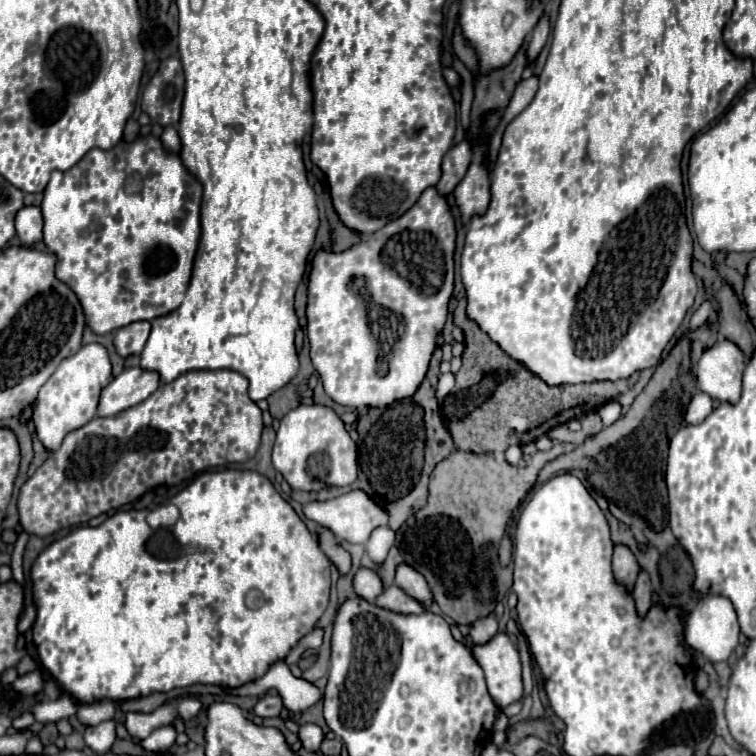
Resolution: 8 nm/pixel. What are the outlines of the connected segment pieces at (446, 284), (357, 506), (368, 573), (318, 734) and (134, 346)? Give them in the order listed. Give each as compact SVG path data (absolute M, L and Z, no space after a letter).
M435 187L425 189L419 201L399 219L389 221L383 229L375 231L367 241L355 245L353 249L347 249L343 253L333 253L333 251L319 251L313 259L311 275L309 275L309 303L307 303L307 337L311 345L311 361L313 367L317 369L327 395L337 401L339 405L345 407L387 407L397 399L411 397L417 387L421 385L429 359L435 351L435 339L437 333L443 329L445 319L447 319L447 309L449 309L449 299L453 295L453 251L455 251L455 221L449 211L447 201L437 193Z
M351 491L351 493L345 493L331 501L307 503L307 505L303 505L303 515L307 519L315 521L319 527L335 533L335 537L349 541L349 543L367 543L367 539L375 527L387 525L387 513L377 503L373 503L363 491Z
M359 569L353 575L353 593L365 601L375 601L379 597L379 593L383 591L383 581L379 579L377 573L373 573L371 569Z
M313 723L301 725L301 729L299 729L299 739L301 739L301 743L303 743L303 747L305 747L307 751L317 753L323 737L325 737L325 735L323 735L321 727L317 727L317 725L313 725Z
M137 321L137 323L131 323L127 327L117 329L115 339L113 339L115 351L121 357L139 355L143 351L143 345L145 345L147 337L149 337L149 331L151 331L149 321Z

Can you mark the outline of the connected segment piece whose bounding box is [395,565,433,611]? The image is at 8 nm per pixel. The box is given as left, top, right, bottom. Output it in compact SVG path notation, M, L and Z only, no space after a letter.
M399 565L395 583L397 583L409 597L415 597L415 601L419 601L425 611L429 611L429 607L431 607L431 603L433 603L433 595L431 595L431 591L429 591L429 587L427 587L427 581L423 579L421 573L417 573L415 569L411 569L411 567L407 567L407 565Z

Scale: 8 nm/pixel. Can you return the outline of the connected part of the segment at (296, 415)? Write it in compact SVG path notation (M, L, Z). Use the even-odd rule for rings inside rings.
M299 405L279 423L273 445L273 467L291 489L321 491L333 485L345 487L357 479L357 445L333 409L323 405Z

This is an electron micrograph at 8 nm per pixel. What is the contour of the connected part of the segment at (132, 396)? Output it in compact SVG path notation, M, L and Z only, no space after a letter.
M141 367L125 369L119 377L113 377L109 385L103 389L97 417L111 417L139 401L145 401L159 387L159 375L155 371L147 371Z

